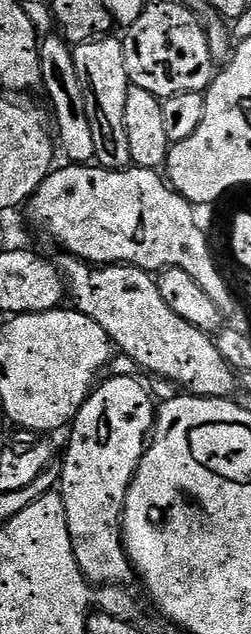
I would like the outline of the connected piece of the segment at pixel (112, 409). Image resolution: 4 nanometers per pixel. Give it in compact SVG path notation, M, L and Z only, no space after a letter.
M133 377L104 381L94 388L71 422L65 462L59 465L59 492L67 511L71 547L86 581L97 587L125 587L129 580L134 580L135 570L125 550L125 538L121 536L121 516L147 441L144 436L121 437L121 413L128 409L133 413L143 412L151 394Z

